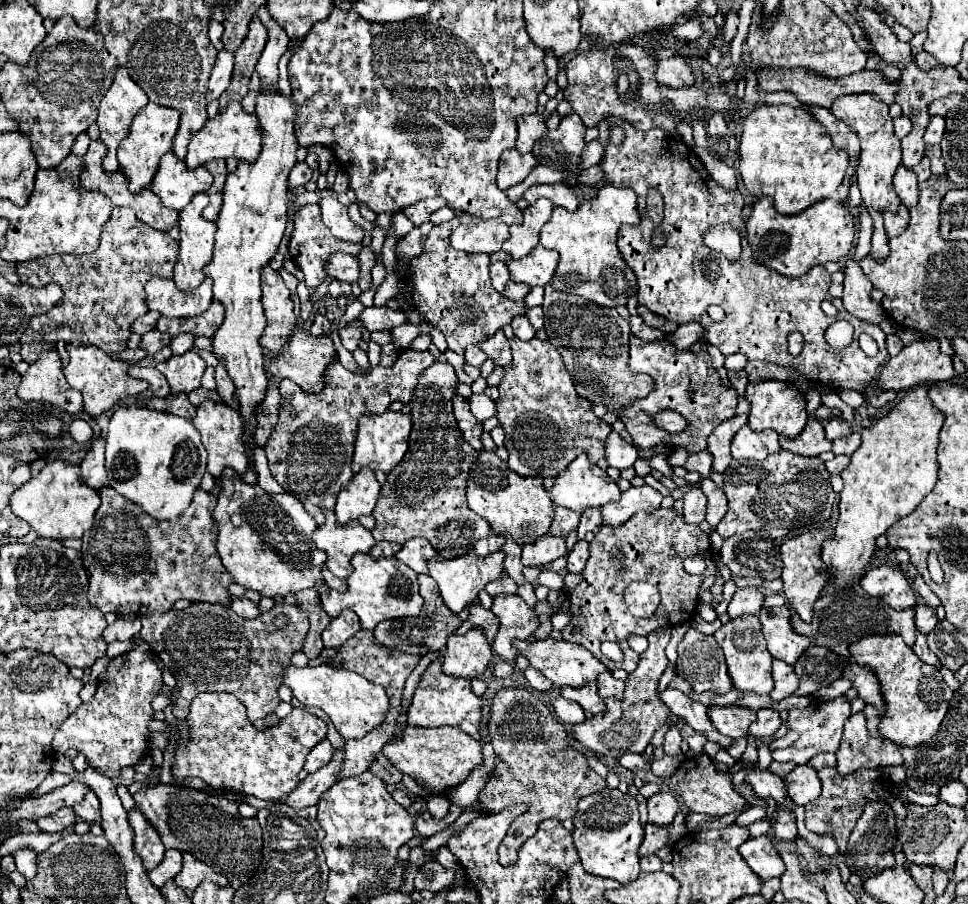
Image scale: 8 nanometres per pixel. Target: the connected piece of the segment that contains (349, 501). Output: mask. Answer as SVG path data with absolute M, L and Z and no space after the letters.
M362 468L338 494L334 508L338 524L346 524L360 516L370 516L376 506L378 494L380 484L376 482L374 472L370 468Z

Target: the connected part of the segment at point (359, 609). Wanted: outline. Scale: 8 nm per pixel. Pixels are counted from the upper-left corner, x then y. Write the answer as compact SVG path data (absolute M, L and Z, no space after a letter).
M356 554L352 558L354 572L348 576L348 590L344 594L336 590L322 592L322 608L330 618L336 618L344 608L352 608L362 628L374 630L374 626L388 618L404 618L404 616L418 616L422 608L422 596L418 594L416 572L410 570L406 564L398 562L396 558L372 558L370 554Z

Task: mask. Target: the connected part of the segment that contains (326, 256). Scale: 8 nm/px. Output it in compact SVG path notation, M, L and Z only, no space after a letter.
M306 204L302 206L296 216L294 216L294 232L291 234L290 242L288 244L288 252L290 258L296 262L300 270L304 272L304 278L306 278L306 286L310 288L316 288L318 284L324 282L324 278L328 276L326 270L324 270L324 264L330 260L330 254L334 252L345 252L348 254L358 256L362 250L360 243L345 242L334 238L330 234L330 230L326 230L326 224L322 222L320 218L320 206L318 204Z

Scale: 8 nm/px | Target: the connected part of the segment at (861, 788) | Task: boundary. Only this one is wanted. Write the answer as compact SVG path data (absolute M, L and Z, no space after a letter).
M826 767L818 771L818 777L822 782L822 792L814 802L810 802L806 806L806 828L810 832L824 834L826 832L826 822L828 822L832 826L832 830L834 830L834 840L838 844L838 850L844 852L846 844L848 844L848 836L850 836L852 828L856 826L856 820L862 814L866 798L878 798L872 792L872 784L876 780L880 780L880 772L860 768L853 774L843 777L838 774L836 768Z

